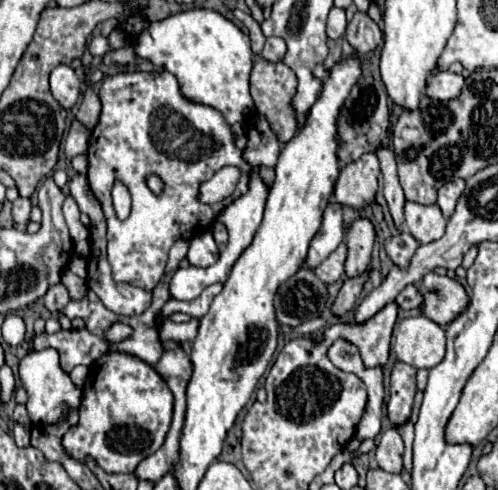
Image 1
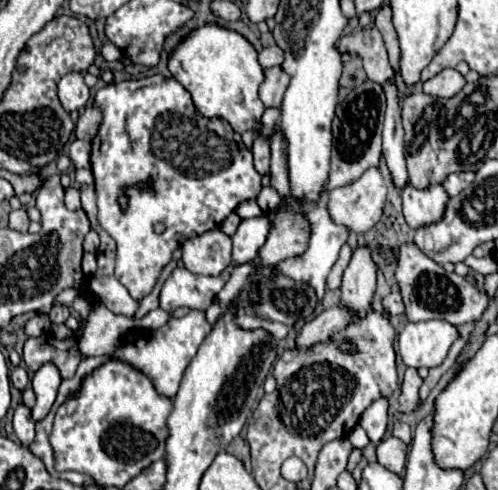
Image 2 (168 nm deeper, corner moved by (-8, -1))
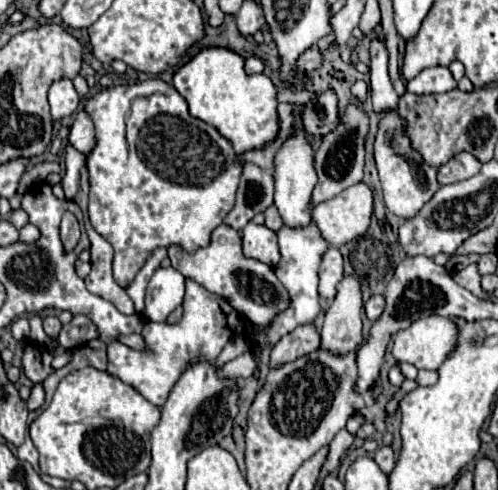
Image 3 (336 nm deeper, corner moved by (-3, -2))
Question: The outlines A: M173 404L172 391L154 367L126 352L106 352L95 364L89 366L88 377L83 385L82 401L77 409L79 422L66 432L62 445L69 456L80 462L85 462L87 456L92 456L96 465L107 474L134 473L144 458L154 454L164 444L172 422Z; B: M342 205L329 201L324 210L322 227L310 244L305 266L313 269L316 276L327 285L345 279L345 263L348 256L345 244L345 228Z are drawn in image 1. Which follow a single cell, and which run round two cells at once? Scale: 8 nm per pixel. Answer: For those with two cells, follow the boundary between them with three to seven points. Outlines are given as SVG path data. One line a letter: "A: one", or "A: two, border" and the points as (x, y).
A: one
B: two, border (343, 239), (323, 260), (312, 268)

